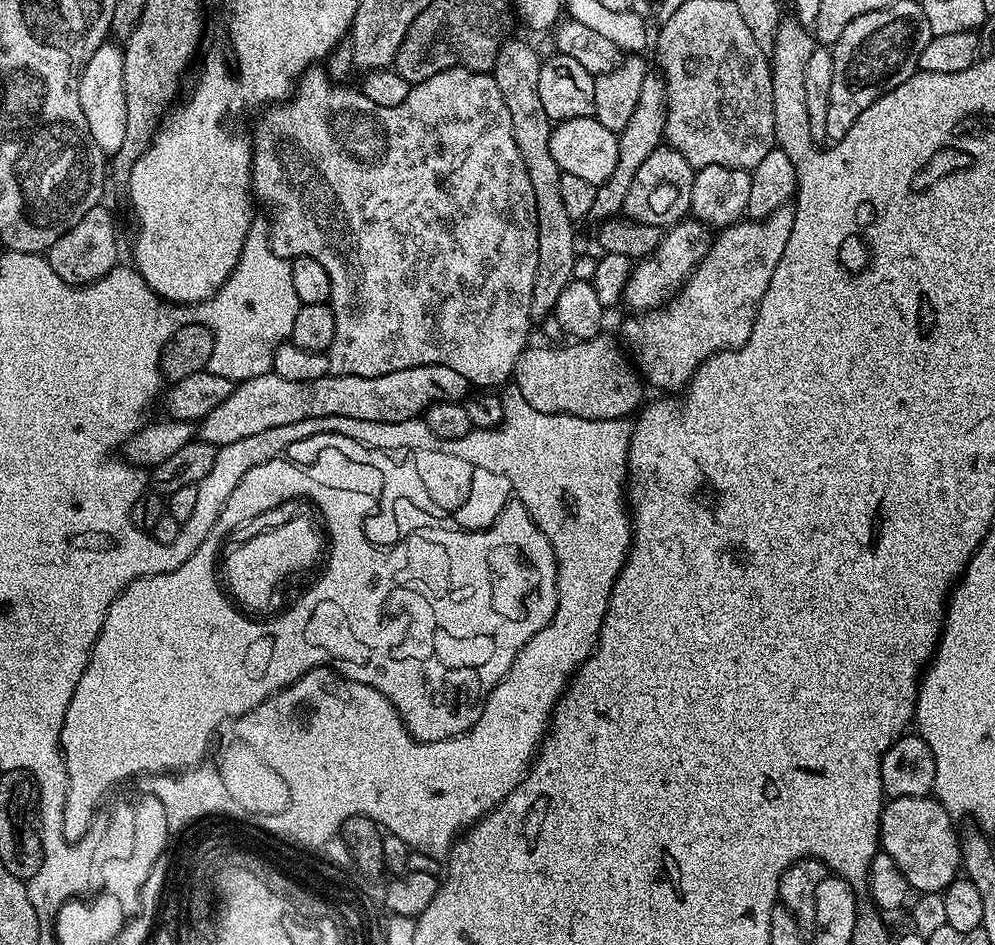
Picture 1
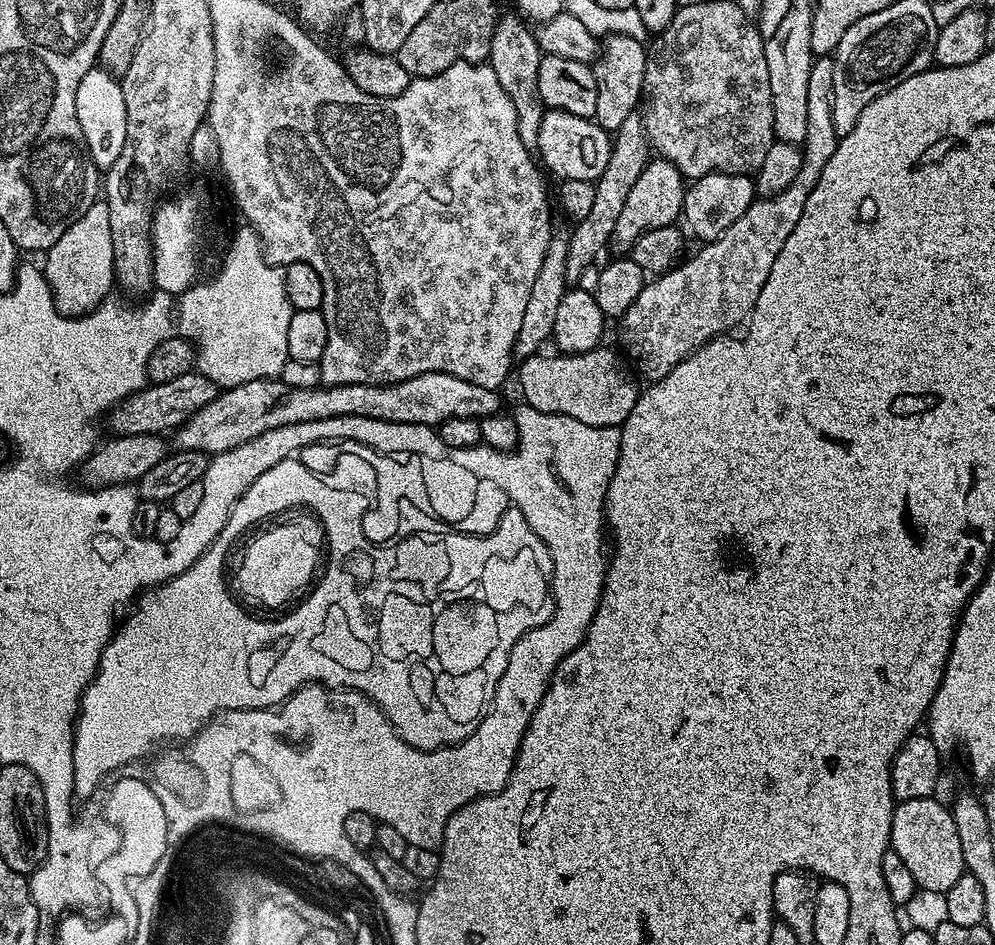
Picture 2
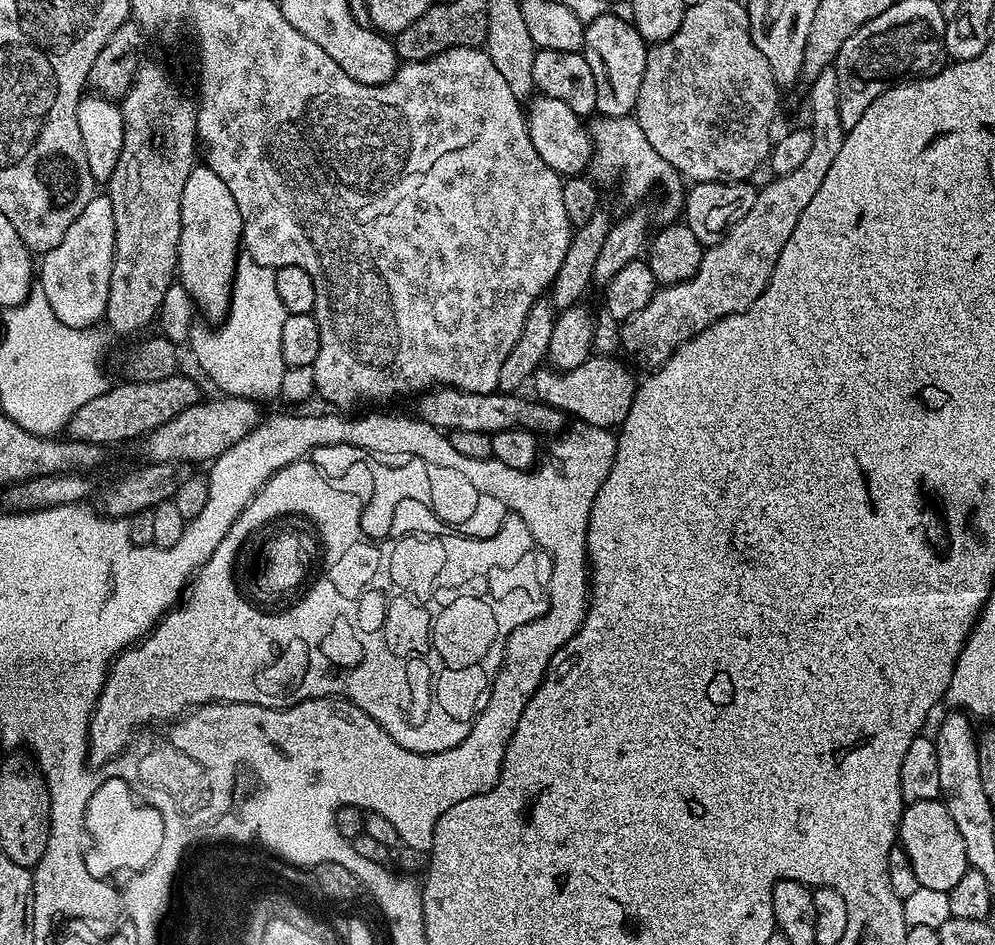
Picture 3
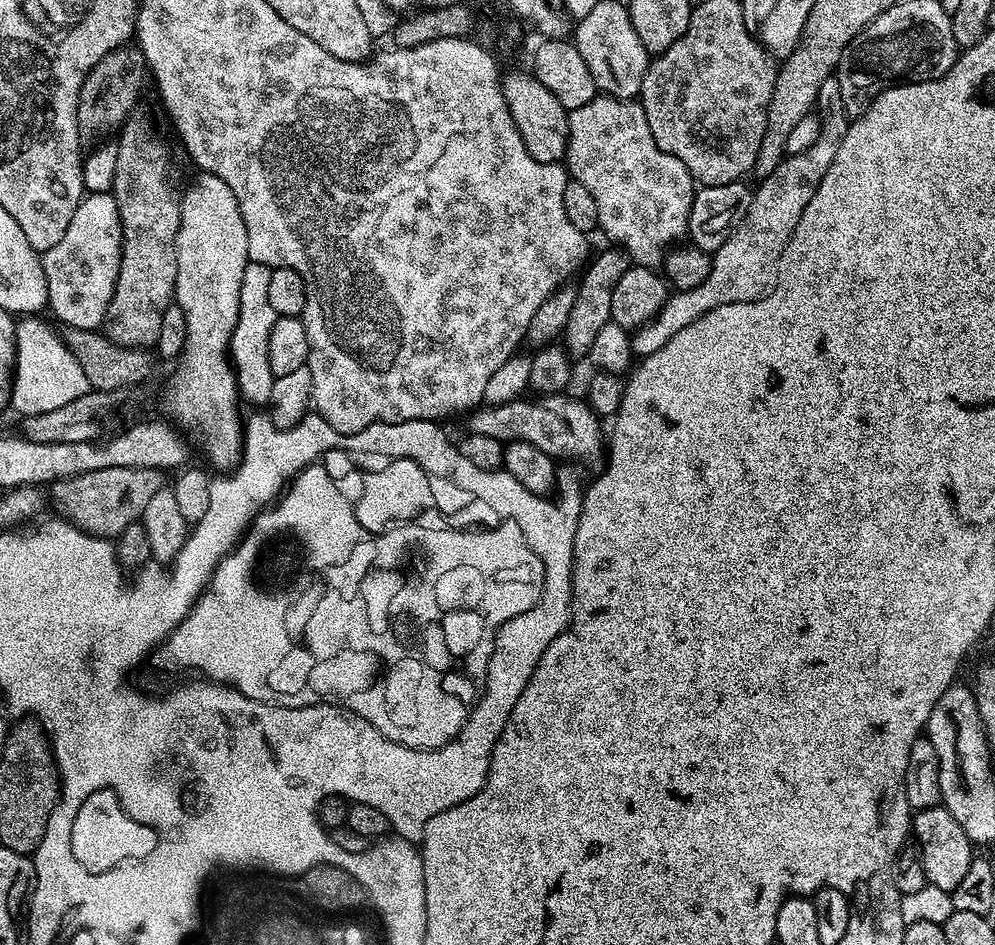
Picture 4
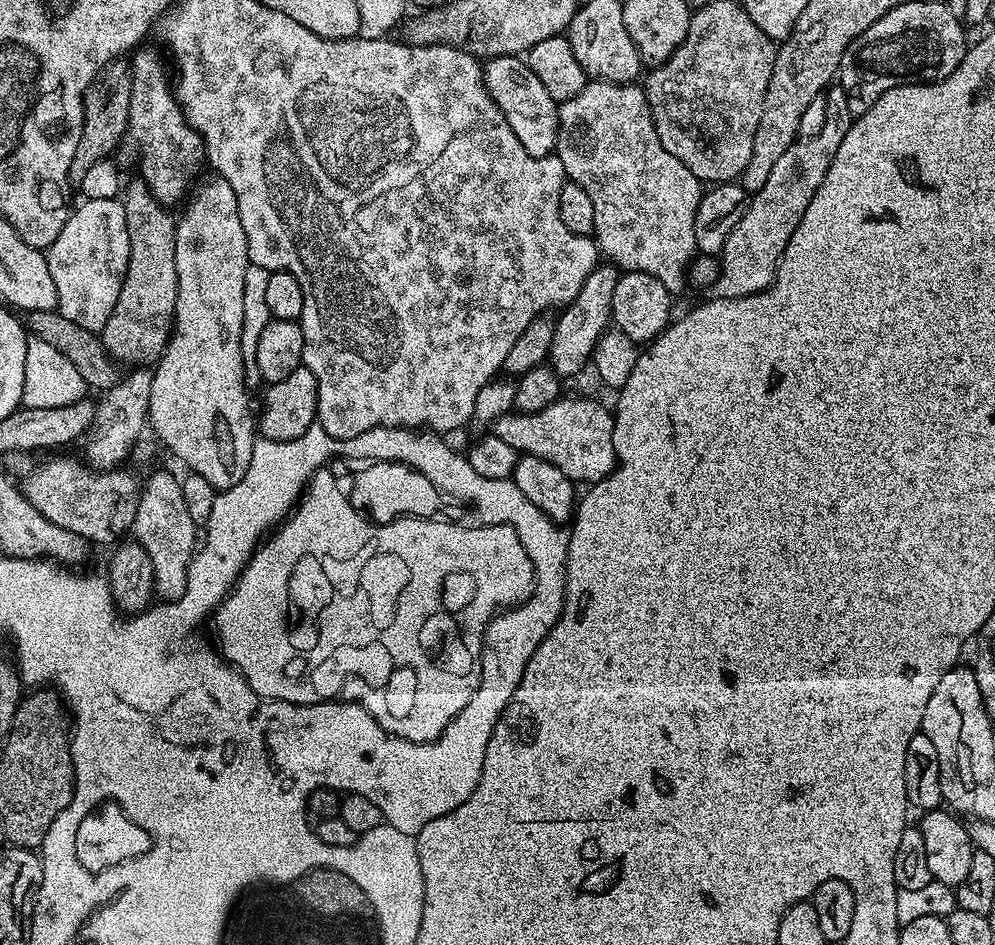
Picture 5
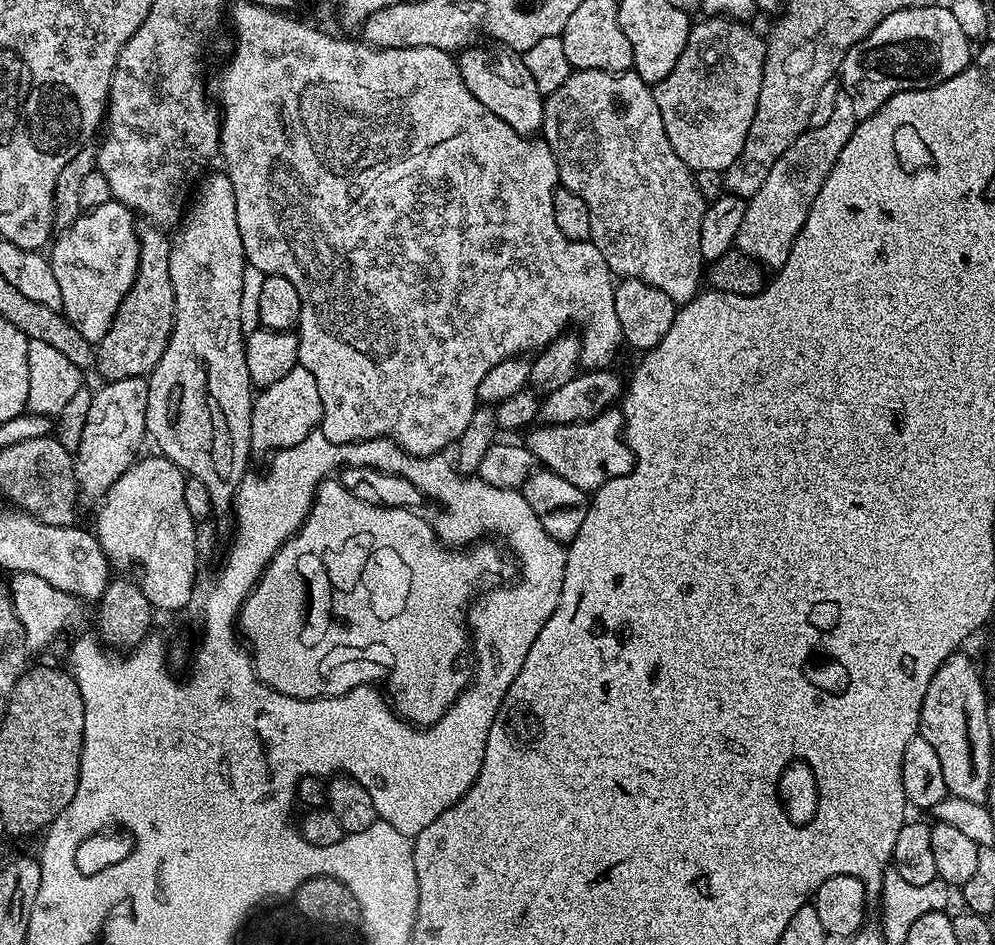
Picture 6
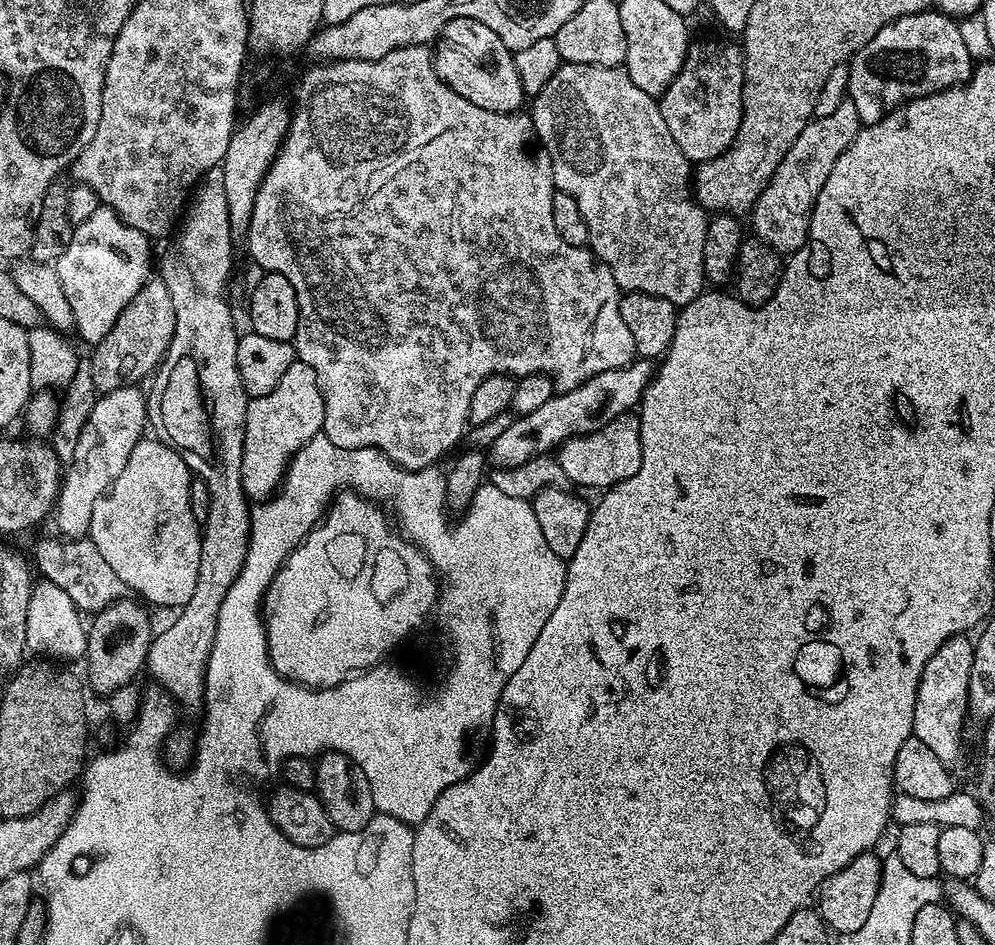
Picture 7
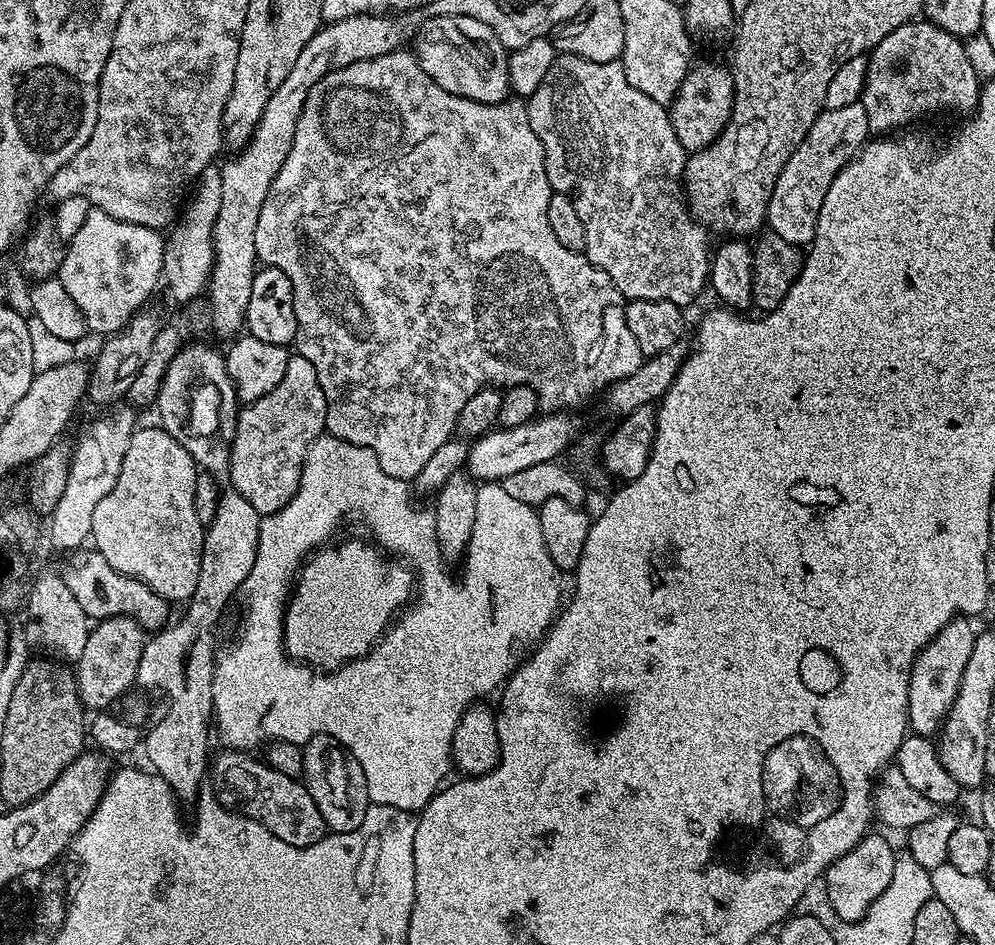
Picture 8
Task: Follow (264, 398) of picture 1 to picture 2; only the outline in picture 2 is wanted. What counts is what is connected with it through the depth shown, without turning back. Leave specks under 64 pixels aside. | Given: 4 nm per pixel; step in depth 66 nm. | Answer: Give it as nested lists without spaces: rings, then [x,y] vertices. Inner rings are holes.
[[[441,372],[418,374],[418,378],[406,378],[393,384],[330,384],[314,388],[291,388],[278,378],[242,382],[242,386],[217,391],[214,402],[202,406],[198,414],[194,414],[182,427],[175,429],[175,447],[181,452],[194,450],[215,454],[234,450],[234,446],[242,446],[242,442],[250,442],[250,438],[258,438],[258,434],[266,434],[266,430],[278,430],[278,426],[294,426],[294,422],[314,422],[335,416],[361,416],[378,418],[386,422],[410,422],[433,426],[439,426],[450,418],[480,420],[485,416],[497,415],[501,411],[500,395],[497,389],[474,386],[474,382],[462,382],[462,378],[454,378],[454,374]]]

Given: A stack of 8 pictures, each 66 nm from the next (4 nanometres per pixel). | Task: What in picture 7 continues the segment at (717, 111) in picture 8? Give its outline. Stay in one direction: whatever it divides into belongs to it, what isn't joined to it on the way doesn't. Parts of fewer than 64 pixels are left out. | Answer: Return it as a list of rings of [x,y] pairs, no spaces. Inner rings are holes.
[[[700,40],[697,44],[696,41],[689,43],[682,70],[678,70],[674,82],[670,82],[670,86],[658,100],[662,118],[666,118],[670,135],[674,142],[678,142],[678,150],[686,154],[688,161],[713,160],[732,147],[742,122],[743,90],[744,50],[739,43],[727,44],[724,40]]]

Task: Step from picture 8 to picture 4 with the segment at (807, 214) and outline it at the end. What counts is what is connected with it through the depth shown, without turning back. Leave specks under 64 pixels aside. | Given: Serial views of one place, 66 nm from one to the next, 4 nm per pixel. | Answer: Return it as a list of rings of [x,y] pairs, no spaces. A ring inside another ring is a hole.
[[[834,74],[822,82],[815,111],[820,117],[818,142],[814,142],[810,150],[802,150],[802,154],[785,155],[778,167],[769,176],[763,177],[760,185],[755,185],[750,210],[746,210],[742,222],[738,222],[718,251],[711,253],[712,269],[706,282],[702,282],[702,286],[694,286],[694,290],[673,291],[660,313],[631,333],[632,350],[637,357],[643,358],[662,350],[662,346],[666,346],[678,330],[690,326],[690,322],[718,306],[759,300],[772,291],[782,250],[786,250],[786,242],[790,242],[790,234],[794,234],[794,226],[798,226],[802,210],[806,210],[810,198],[814,198],[814,190],[822,186],[822,178],[826,178],[826,170],[830,170],[830,162],[834,162],[834,154],[838,154],[838,146],[844,141],[850,123],[850,117],[844,113],[842,106],[842,90]]]

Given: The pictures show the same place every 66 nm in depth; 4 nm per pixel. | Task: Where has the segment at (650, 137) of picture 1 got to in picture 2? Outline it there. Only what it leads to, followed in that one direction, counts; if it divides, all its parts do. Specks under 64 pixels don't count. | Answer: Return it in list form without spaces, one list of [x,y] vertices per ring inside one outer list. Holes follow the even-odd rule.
[[[639,111],[630,114],[622,126],[618,126],[612,136],[612,153],[610,162],[606,162],[606,170],[594,181],[594,202],[586,218],[575,221],[568,232],[568,249],[566,250],[566,278],[569,282],[580,282],[584,271],[600,256],[600,251],[609,247],[614,226],[618,223],[622,205],[630,194],[634,182],[638,182],[638,174],[648,165],[650,145],[648,131],[644,128],[644,118]]]

